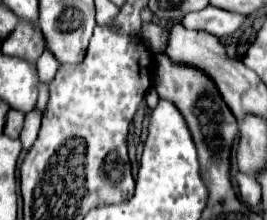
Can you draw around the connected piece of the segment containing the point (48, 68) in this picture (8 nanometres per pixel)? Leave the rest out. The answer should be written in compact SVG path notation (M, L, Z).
M45 46L44 52L37 60L36 67L40 82L46 84L46 86L50 86L52 78L56 76L56 70L60 68L60 64L56 62L56 58L48 52L48 47Z

